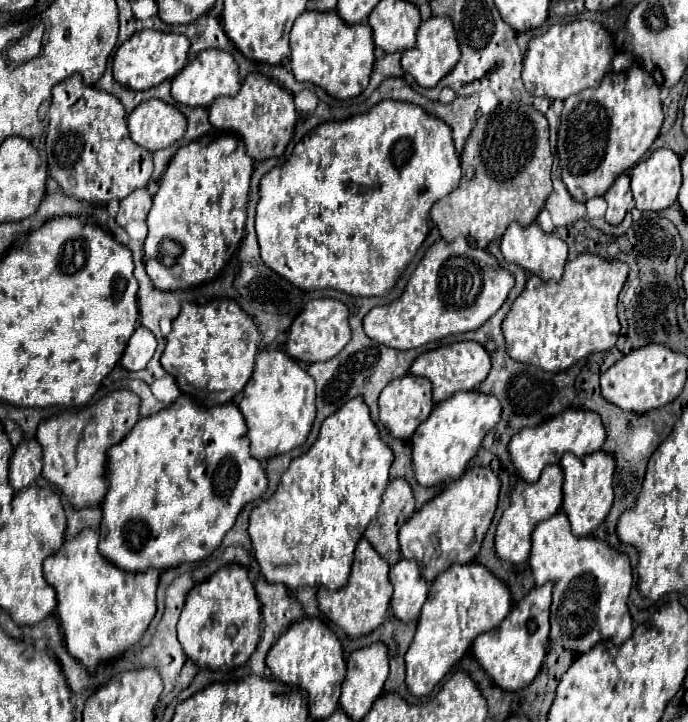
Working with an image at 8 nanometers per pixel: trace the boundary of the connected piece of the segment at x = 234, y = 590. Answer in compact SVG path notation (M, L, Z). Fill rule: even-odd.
M228 564L216 574L196 584L188 592L184 612L178 620L178 640L184 654L198 666L216 670L220 666L244 666L260 640L260 602L248 578L248 570L240 564Z

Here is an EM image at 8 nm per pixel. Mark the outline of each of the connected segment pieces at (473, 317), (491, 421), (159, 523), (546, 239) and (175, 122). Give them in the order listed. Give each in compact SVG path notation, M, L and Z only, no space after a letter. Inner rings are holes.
M464 238L454 242L436 242L428 248L414 270L404 294L386 306L376 306L364 316L364 330L376 342L410 350L450 334L462 334L480 328L506 302L514 288L514 276L482 248L472 248Z
M458 392L456 396L452 396L448 402L440 402L434 406L434 410L430 412L430 416L416 428L414 436L412 436L412 472L416 476L416 482L420 486L436 486L442 482L450 482L450 480L458 480L468 462L476 456L482 438L488 434L488 430L492 426L498 424L500 418L500 402L496 400L496 396L484 396L482 392Z
M182 394L174 404L160 410L158 414L152 414L148 418L138 420L136 426L126 434L126 438L122 442L108 448L108 462L106 462L106 472L104 472L104 478L108 480L108 492L102 500L102 526L100 526L100 546L98 546L100 554L104 558L108 558L112 564L116 564L118 568L122 568L124 572L146 572L148 568L168 570L168 568L176 568L184 562L196 562L196 560L202 560L202 558L210 556L220 546L224 534L234 526L236 516L240 514L240 510L248 502L258 500L268 486L268 478L266 478L264 468L250 454L250 442L246 438L246 432L248 432L246 420L244 420L244 414L240 412L238 406L220 404L216 408L204 408L202 404L196 404L196 400L192 400L186 394Z
M512 222L506 230L506 234L502 236L500 250L502 250L502 256L506 262L514 262L514 264L522 266L524 270L528 270L530 274L540 276L542 280L560 280L566 260L568 260L566 242L554 234L546 234L536 222L530 226L520 226L520 224Z
M146 100L128 114L130 138L148 152L168 148L186 132L186 118L180 110L160 100Z

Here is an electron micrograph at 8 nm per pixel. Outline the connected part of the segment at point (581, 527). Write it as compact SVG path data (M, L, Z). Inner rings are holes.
M594 452L592 456L572 456L564 454L560 460L560 468L564 472L564 500L562 500L562 510L566 512L572 534L574 536L588 536L592 530L608 516L612 502L614 502L614 488L612 488L612 478L614 478L614 456L606 452Z

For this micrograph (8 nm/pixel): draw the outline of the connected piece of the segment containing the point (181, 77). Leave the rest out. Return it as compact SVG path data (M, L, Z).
M208 50L208 52L200 52L200 56L188 64L184 70L180 70L174 78L172 78L172 98L184 106L210 106L216 98L220 96L236 96L236 92L240 90L240 76L238 76L238 64L232 60L232 54L228 52L220 52L220 50Z

